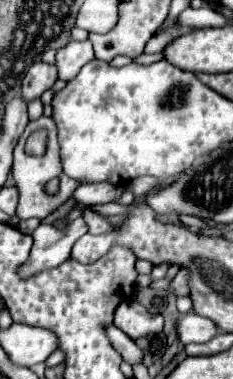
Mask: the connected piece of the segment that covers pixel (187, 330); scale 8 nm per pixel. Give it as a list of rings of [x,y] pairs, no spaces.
[[[189,312],[177,320],[175,332],[177,332],[177,338],[181,344],[207,342],[217,334],[217,326],[211,320],[199,316],[195,312]]]

